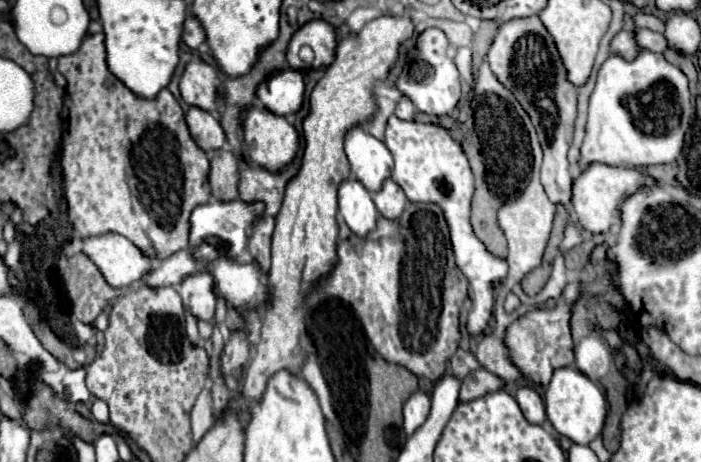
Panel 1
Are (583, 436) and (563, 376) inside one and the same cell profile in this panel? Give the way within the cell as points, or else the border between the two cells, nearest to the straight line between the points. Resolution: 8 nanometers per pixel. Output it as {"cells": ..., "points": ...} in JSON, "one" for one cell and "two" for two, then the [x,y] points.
{"cells":"one","points":[[582,435],[587,402],[581,385]]}

